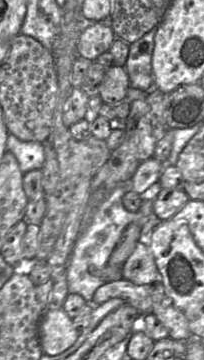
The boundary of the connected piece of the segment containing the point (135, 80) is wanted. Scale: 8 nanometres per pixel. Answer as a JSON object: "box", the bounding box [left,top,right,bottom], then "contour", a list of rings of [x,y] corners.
{"box":[124,27,157,92],"contour":[[[157,27],[152,28],[139,40],[129,44],[128,57],[124,67],[133,91],[148,92],[154,88],[151,59],[156,30]]]}

